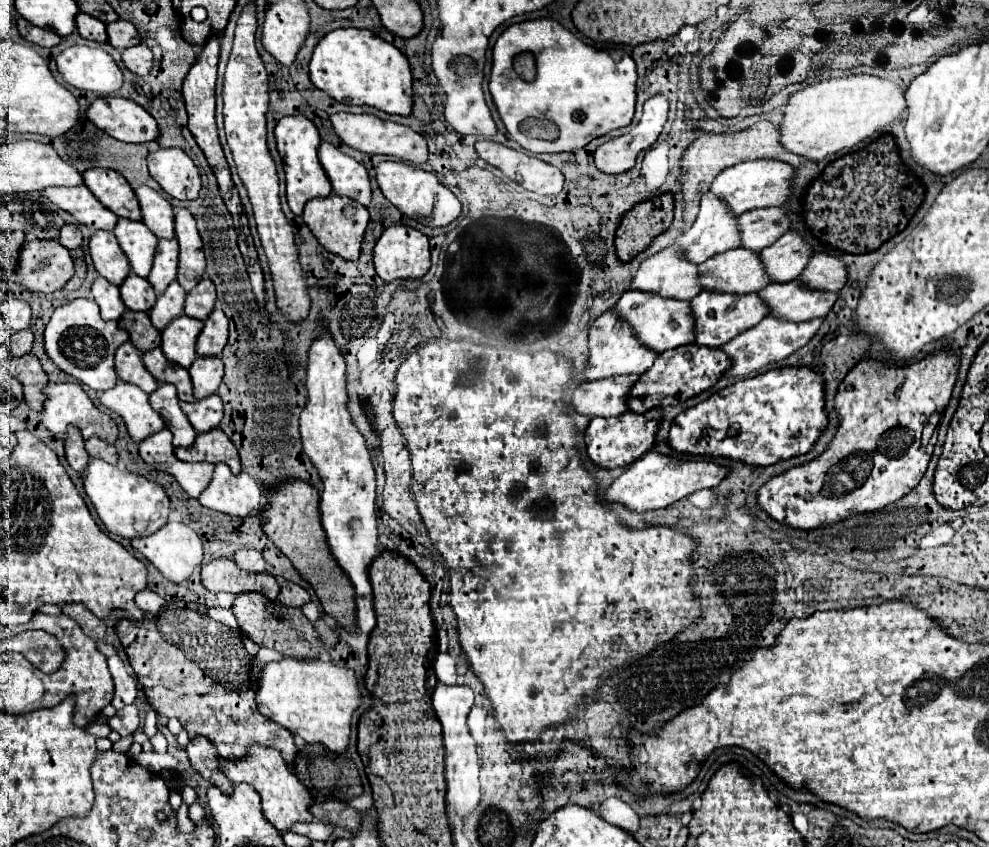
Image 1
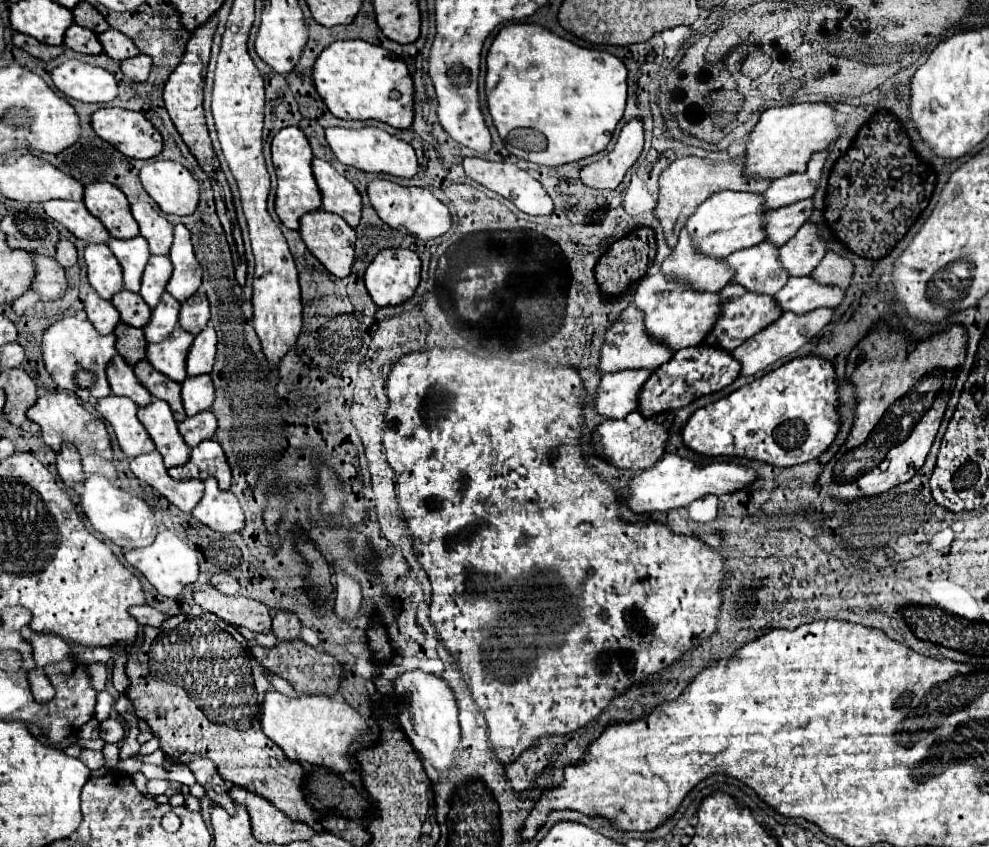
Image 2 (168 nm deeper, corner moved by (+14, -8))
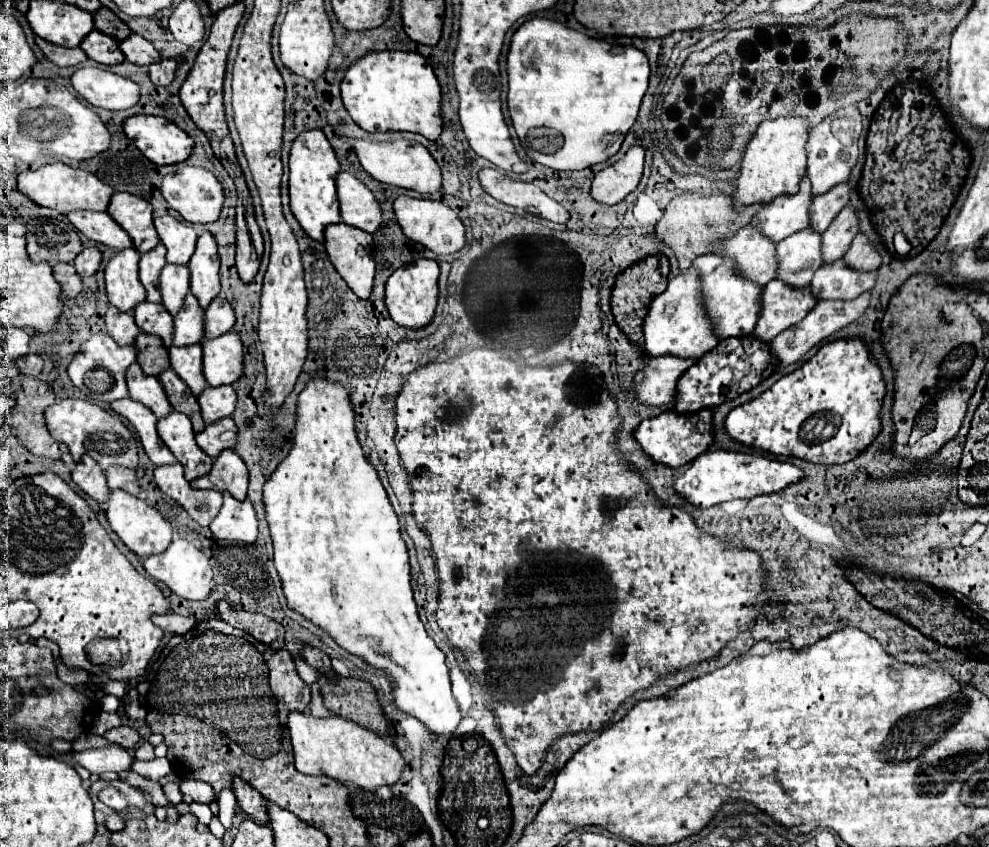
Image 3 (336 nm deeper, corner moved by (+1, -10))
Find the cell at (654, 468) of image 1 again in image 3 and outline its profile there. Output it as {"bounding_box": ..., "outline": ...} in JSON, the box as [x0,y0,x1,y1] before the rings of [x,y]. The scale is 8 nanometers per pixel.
{"bounding_box":[673,452,803,508],"outline":[[[707,452],[695,458],[687,470],[673,482],[673,488],[679,496],[683,496],[689,504],[697,508],[711,508],[715,504],[735,500],[735,498],[753,498],[759,494],[779,492],[785,486],[803,478],[803,470],[789,462],[769,460],[761,454],[739,454],[739,452]]]}

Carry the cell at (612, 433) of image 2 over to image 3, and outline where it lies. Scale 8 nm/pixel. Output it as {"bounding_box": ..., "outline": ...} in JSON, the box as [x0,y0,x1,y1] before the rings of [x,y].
{"bounding_box":[633,408,713,468],"outline":[[[703,408],[703,410],[695,412],[695,414],[675,414],[673,410],[665,410],[655,418],[643,420],[635,428],[633,438],[639,442],[643,452],[653,462],[665,464],[669,468],[679,468],[683,464],[693,462],[713,442],[713,436],[711,436],[711,410]]]}

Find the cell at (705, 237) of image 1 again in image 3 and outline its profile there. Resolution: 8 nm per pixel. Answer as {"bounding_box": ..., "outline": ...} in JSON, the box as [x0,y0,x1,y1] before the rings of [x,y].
{"bounding_box":[749,176,811,244],"outline":[[[805,176],[795,196],[777,196],[751,218],[749,226],[757,228],[759,234],[777,244],[783,238],[807,228],[807,206],[811,200],[811,182]]]}

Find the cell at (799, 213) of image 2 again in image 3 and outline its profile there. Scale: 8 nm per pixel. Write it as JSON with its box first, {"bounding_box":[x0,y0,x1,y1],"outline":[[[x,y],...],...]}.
{"bounding_box":[809,184,849,234],"outline":[[[839,184],[833,186],[827,194],[821,194],[819,198],[813,198],[811,208],[809,208],[809,228],[817,234],[827,230],[831,220],[845,208],[849,200],[849,186]]]}

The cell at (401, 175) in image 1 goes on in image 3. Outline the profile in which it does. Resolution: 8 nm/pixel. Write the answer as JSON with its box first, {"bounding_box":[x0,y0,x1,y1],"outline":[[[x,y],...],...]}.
{"bounding_box":[393,196,465,254],"outline":[[[399,196],[393,202],[393,210],[397,216],[399,226],[403,228],[403,234],[411,238],[413,242],[423,244],[425,248],[437,252],[437,254],[453,254],[463,248],[465,244],[465,226],[459,220],[459,216],[441,200],[427,200],[427,198],[409,198]]]}

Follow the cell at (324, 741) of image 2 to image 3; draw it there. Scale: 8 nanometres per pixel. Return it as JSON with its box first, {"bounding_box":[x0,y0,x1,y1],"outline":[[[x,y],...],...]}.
{"bounding_box":[287,712,403,790],"outline":[[[289,712],[287,728],[291,734],[295,768],[303,774],[327,774],[339,782],[351,782],[363,790],[395,784],[403,770],[399,750],[383,736],[353,720],[331,714],[317,718],[305,712]]]}

